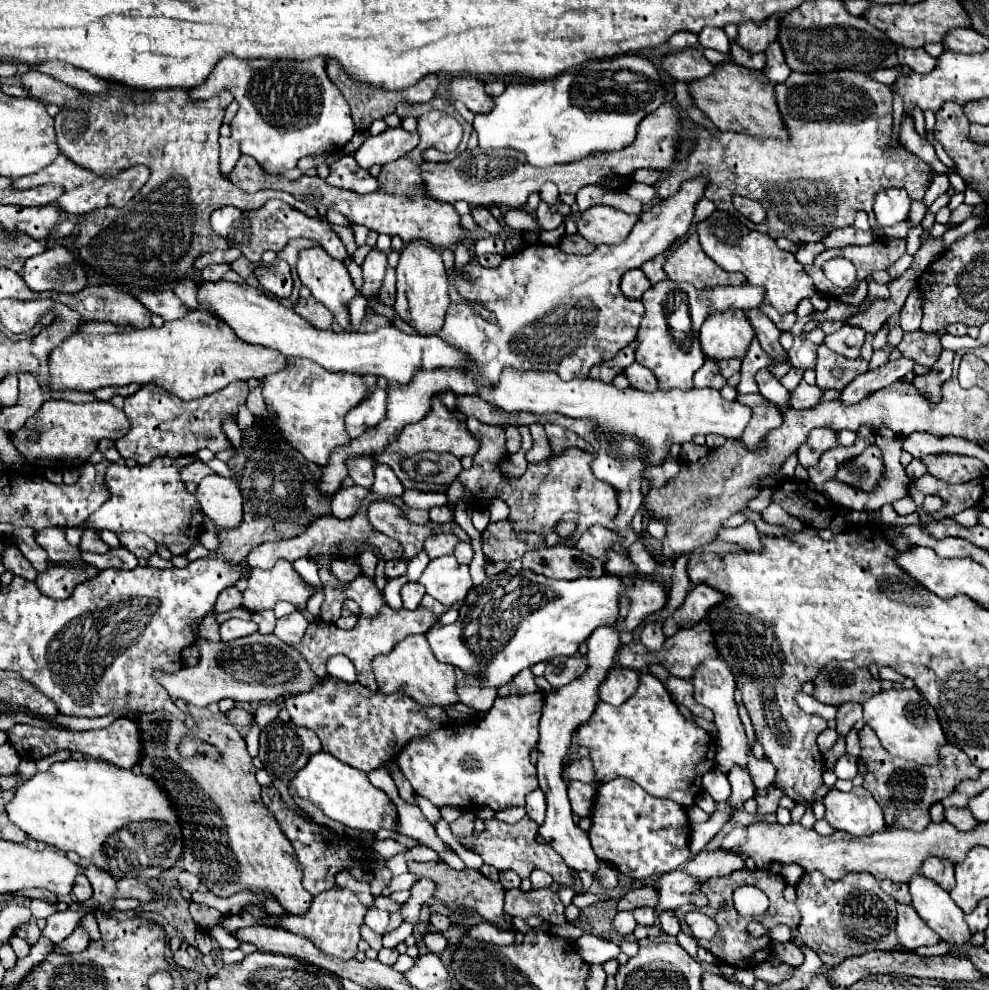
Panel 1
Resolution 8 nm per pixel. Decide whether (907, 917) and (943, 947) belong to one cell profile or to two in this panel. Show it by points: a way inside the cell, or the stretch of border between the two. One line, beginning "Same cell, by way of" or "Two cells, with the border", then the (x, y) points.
Two cells, with the border (914, 952), (916, 949), (920, 947), (934, 946), (940, 943), (941, 940)

